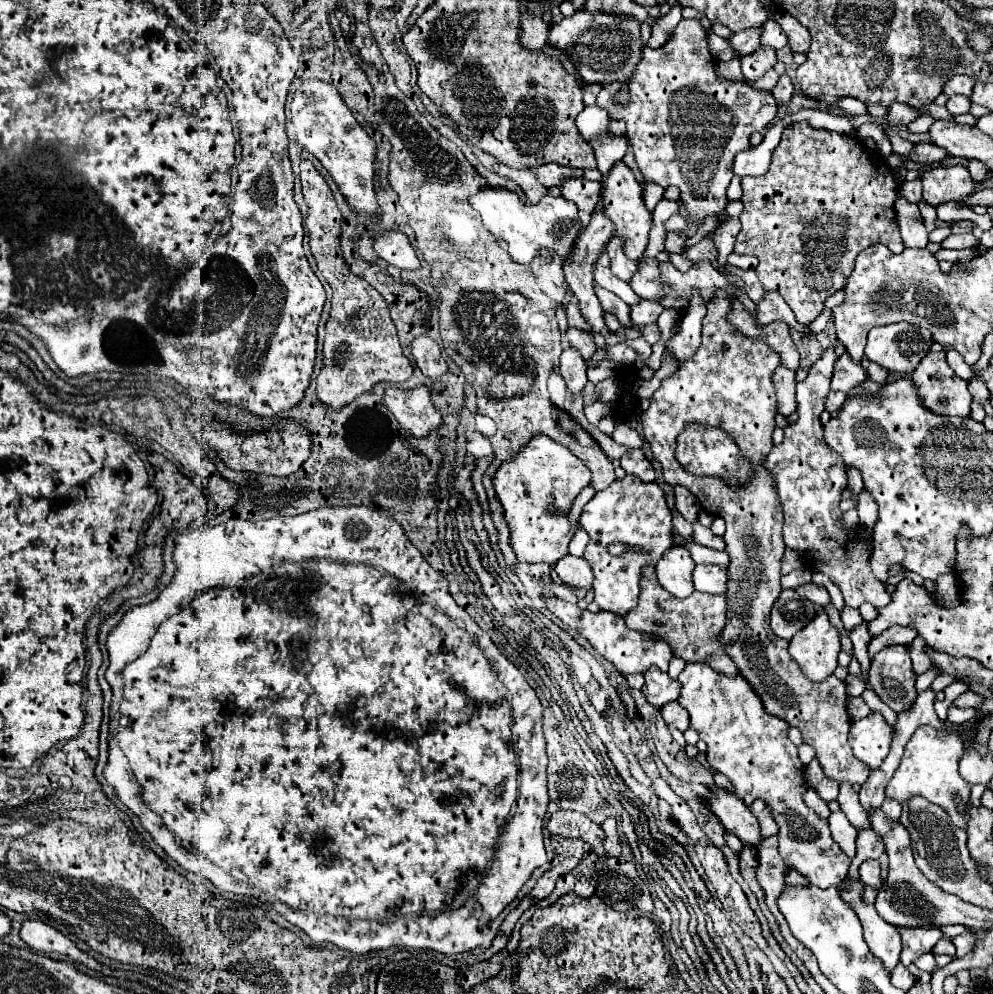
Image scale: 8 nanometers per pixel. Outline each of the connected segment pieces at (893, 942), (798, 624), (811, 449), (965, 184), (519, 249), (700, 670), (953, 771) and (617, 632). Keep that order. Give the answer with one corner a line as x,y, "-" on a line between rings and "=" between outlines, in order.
855,884
849,890
841,892
841,896
843,896
843,900
849,900
853,910
857,912
857,916
863,924
865,942
867,942
869,950
873,952
873,956
877,956
883,962
887,972
893,972
893,968
899,964
899,956
903,950
901,934
897,928
893,928
891,924
881,920
881,916
875,912
873,906
865,906
861,902
861,892
863,892
863,884
=
783,590
771,610
771,630
783,640
791,640
815,614
815,604
811,600
805,600
793,590
=
835,348
825,350
821,360
811,366
809,376
797,384
799,418
785,428
785,440
779,446
773,446
771,454
765,460
765,466
775,476
779,500
783,504
785,544
803,556
809,552
809,566
831,578
831,582
843,592
847,606
859,608
863,602
869,602
881,608
891,602
891,596
885,590
885,584
879,582
869,568
869,554
863,540
871,534
871,530
845,530
841,526
839,494
847,486
847,474
841,456
837,456
837,452
825,444
821,432
823,424
819,416
825,410
825,396
829,394
835,360
=
951,166
951,168
935,168
923,172
923,198
937,206
941,202
961,202
961,198
973,192
973,180
967,166
=
485,186
477,194
469,196
469,204
481,214
485,228
491,234
501,236
507,242
507,246
509,246
507,252
519,264
529,264
533,260
533,256
537,256
539,252
553,252
553,254
559,254
565,258
571,252
571,244
573,244
577,232
581,230
577,206
573,202
567,202
563,196
547,194
539,200
539,204
531,206
531,204
523,202
509,188
=
687,664
679,674
679,682
679,704
691,714
691,728
707,744
709,766
731,780
737,796
747,806
757,798
765,800
779,826
779,854
789,868
817,888
837,886
847,876
851,860
833,840
829,822
821,820
803,802
807,790
805,768
795,744
787,738
789,724
777,716
769,716
759,696
741,676
727,678
705,664
=
931,726
917,728
917,732
909,740
909,744
905,746
905,754
903,754
903,760
901,760
897,772
893,774
893,778
887,784
885,798
905,804
905,800
909,800
909,796
923,796
925,800
945,808
945,812
949,812
951,822
957,824
957,828
965,830
965,820
969,820
967,802
969,802
971,786
965,780
961,780
961,776
957,772
957,762
961,756
963,756
963,742
957,734
947,734
947,732
935,730
=
541,596
541,600
547,604
547,608
565,626
569,626
575,632
579,632
581,636
585,636
589,640
589,644
595,648
595,652
601,654
605,660
609,660
617,668
617,672
621,672
623,676
643,674
651,666
657,666
663,672
667,672
667,666
669,666
669,660
673,658
673,654
671,654
671,648
667,646
665,640
629,630
625,620
621,616
613,616
613,612
601,610
597,614
591,614
589,610
581,610
577,604
569,604
569,602
565,602
565,600
557,598
557,596

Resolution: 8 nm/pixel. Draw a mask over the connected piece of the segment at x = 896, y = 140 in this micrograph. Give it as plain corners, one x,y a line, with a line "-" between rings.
889,136
889,140
891,140
891,146
893,146
893,152
897,152
897,154
911,154
913,152
913,144
909,142
909,140
903,140
903,138
899,138
899,136

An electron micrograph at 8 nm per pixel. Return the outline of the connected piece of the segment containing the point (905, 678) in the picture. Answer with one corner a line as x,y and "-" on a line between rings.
889,646
871,658
869,686
895,712
907,710
917,698
915,672
905,646

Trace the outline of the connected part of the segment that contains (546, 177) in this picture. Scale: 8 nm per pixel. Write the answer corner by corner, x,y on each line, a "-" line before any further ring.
555,162
543,164
543,166
539,166
539,168
535,170
537,180
539,180
543,186
547,186
547,188
551,188
551,186
561,186
565,180
577,178
577,176
581,176
581,174
583,174
583,170
579,170
579,168
565,168
565,166
555,164

